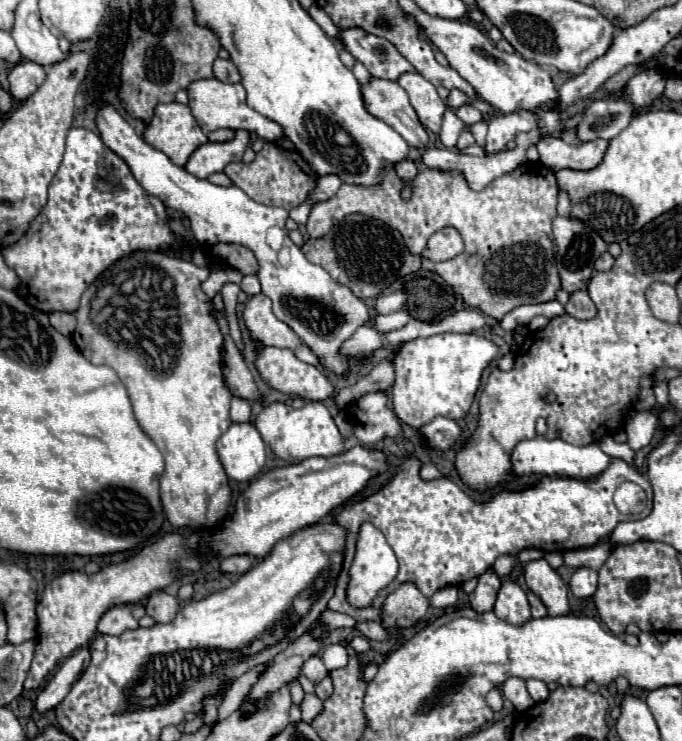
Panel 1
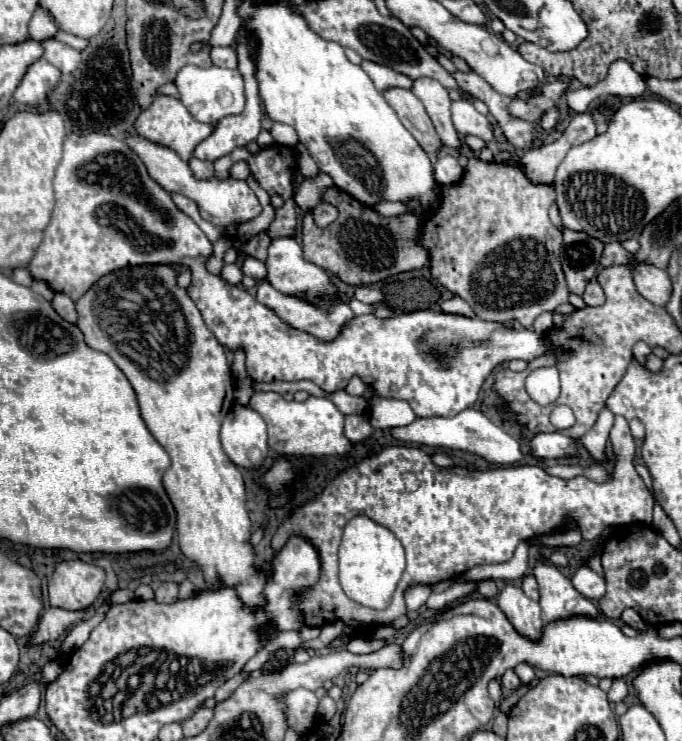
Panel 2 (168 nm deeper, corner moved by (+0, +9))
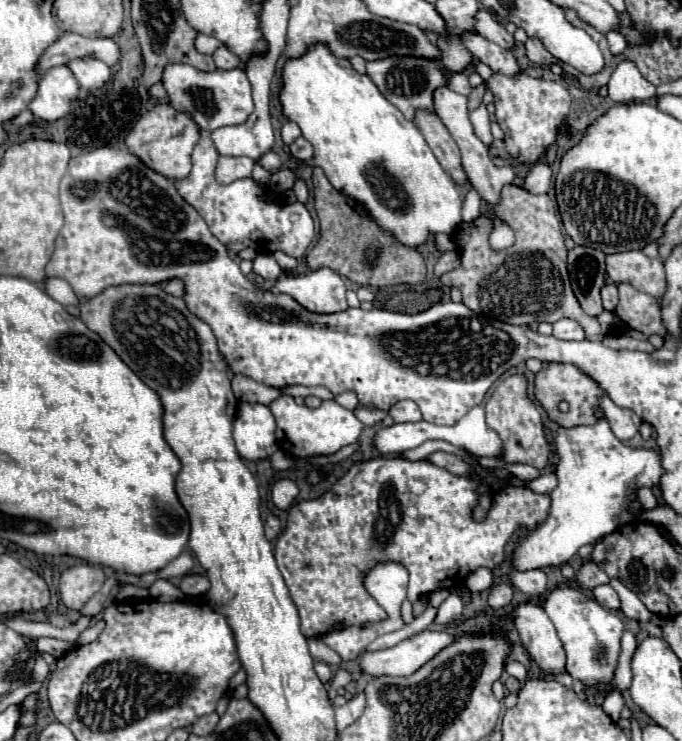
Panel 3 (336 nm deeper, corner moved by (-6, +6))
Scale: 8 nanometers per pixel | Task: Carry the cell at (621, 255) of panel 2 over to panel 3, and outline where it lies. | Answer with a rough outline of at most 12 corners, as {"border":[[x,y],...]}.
{"border":[[642,251],[606,257],[608,277],[662,297],[664,265]]}

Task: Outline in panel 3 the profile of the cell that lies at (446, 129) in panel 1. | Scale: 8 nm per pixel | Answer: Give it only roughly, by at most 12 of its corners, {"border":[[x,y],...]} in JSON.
{"border":[[486,105],[470,113],[476,135],[484,145],[492,145],[490,115]]}

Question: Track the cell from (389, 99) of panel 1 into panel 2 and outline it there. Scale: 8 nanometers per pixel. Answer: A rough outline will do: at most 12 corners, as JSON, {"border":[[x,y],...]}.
{"border":[[388,88],[382,96],[404,128],[428,154],[440,136],[422,102],[410,90]]}

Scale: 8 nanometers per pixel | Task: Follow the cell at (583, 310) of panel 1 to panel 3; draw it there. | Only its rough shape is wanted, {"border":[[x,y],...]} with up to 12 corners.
{"border":[[602,287],[602,303],[606,311],[618,305],[618,287]]}

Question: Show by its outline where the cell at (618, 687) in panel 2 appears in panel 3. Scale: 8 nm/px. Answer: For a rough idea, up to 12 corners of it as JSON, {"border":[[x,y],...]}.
{"border":[[618,689],[606,695],[602,709],[612,721],[620,719],[626,701]]}

